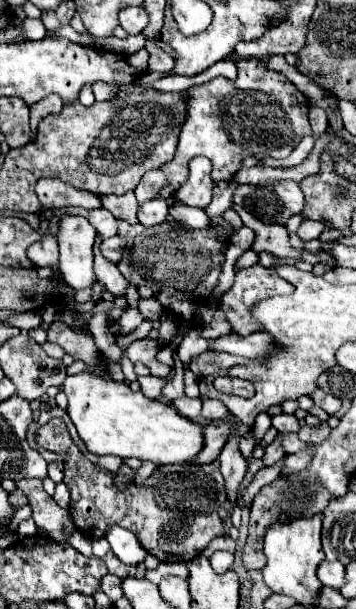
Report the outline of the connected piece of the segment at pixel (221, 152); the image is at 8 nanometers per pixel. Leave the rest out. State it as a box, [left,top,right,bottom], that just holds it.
[159,60,311,200]

